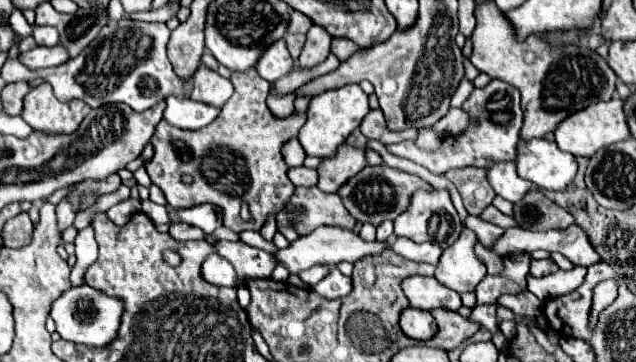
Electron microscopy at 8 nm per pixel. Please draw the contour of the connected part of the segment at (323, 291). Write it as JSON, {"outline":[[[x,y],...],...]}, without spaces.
{"outline":[[[333,268],[317,286],[313,286],[313,290],[315,290],[319,296],[325,296],[325,298],[329,298],[329,300],[341,298],[341,296],[349,294],[351,288],[353,288],[351,278],[349,278],[349,276],[343,276],[337,268]]]}

